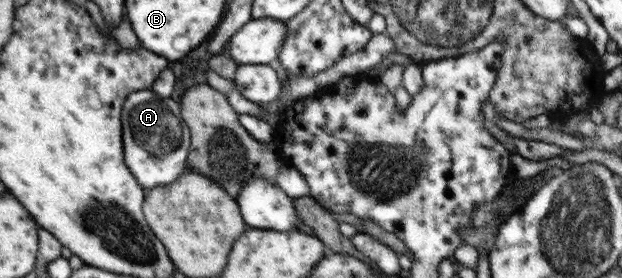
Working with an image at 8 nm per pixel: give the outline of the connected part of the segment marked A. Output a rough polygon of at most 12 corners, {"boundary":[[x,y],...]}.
{"boundary":[[131,93],[123,156],[147,190],[178,181],[191,133],[172,98]]}

